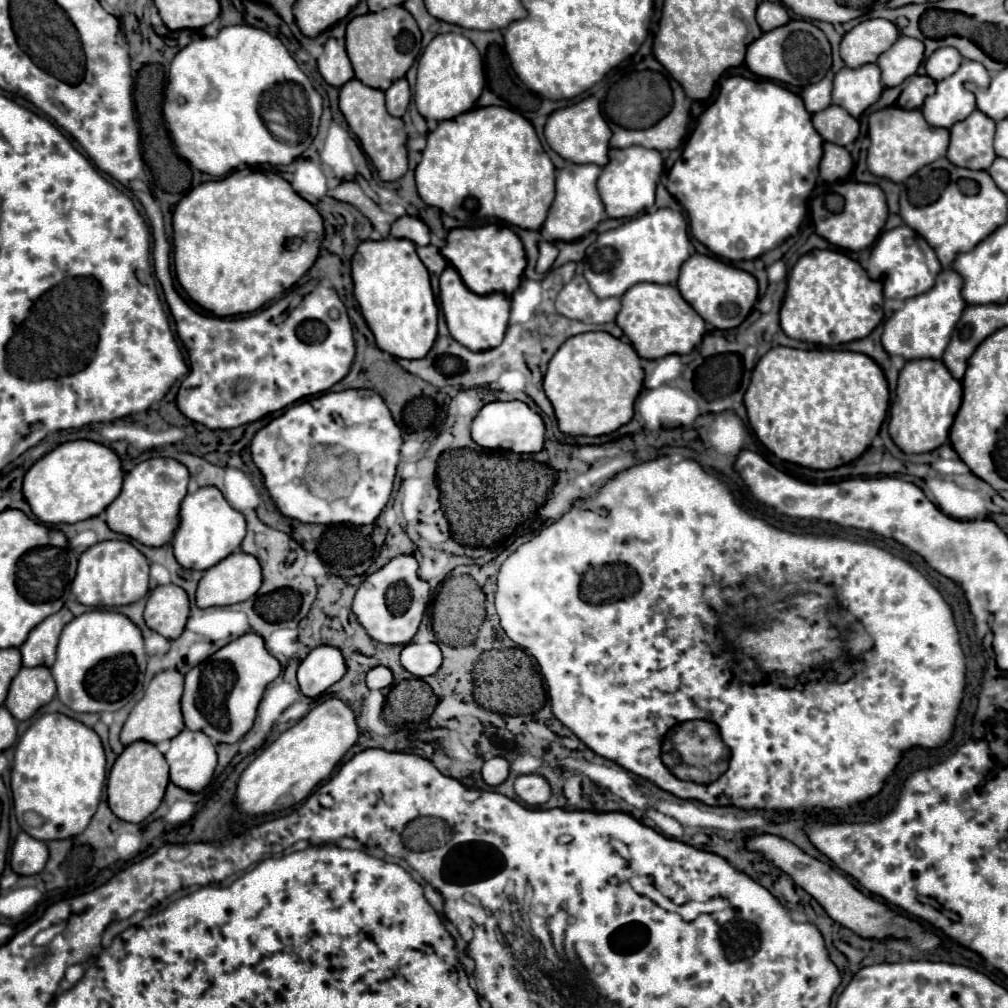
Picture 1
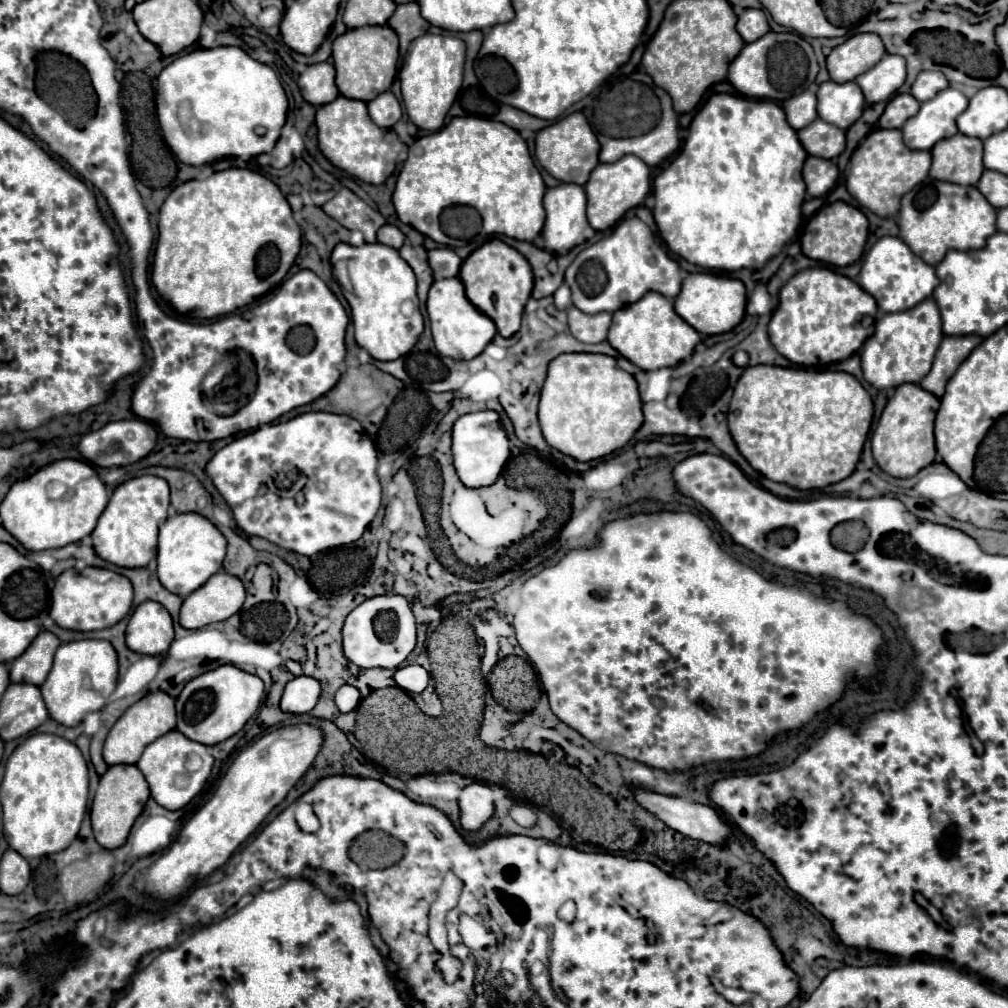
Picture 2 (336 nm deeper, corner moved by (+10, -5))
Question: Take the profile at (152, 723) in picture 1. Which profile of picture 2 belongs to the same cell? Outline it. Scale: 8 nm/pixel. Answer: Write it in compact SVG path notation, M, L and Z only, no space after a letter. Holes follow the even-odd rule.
M153 691L141 697L135 705L131 705L111 727L105 747L103 747L103 759L107 765L117 765L117 763L137 763L143 749L159 739L161 735L169 733L175 729L175 701L171 695L165 691Z

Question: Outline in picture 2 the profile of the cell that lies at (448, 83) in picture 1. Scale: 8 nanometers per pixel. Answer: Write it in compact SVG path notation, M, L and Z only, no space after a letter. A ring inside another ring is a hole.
M423 35L415 39L399 71L403 103L409 119L425 131L437 131L445 123L445 115L451 109L463 81L465 43L453 35Z

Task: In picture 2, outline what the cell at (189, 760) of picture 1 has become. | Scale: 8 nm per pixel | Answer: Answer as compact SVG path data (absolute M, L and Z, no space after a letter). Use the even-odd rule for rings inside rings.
M171 731L145 747L141 759L137 761L137 767L141 769L141 773L145 775L145 779L149 783L151 797L161 807L177 811L177 809L185 807L203 789L203 785L211 773L211 767L213 767L213 757L211 757L207 745L191 741L191 739L183 737L183 733L179 733L179 731Z

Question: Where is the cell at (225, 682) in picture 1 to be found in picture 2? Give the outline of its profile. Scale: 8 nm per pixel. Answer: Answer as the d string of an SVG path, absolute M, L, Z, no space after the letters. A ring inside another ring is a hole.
M221 665L213 671L207 671L191 679L177 701L177 731L181 731L191 741L203 745L217 745L249 721L249 717L259 709L263 699L263 681L257 675L251 675L235 665Z

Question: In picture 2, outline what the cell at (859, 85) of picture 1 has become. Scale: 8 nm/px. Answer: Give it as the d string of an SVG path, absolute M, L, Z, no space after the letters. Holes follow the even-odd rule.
M825 81L819 85L817 91L817 113L823 121L831 121L833 125L839 125L839 129L851 127L863 113L865 101L863 91L855 81L847 83L835 83Z

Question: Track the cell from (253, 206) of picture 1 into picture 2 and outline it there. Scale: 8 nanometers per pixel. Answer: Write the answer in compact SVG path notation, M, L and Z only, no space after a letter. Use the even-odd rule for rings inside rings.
M251 169L217 171L207 179L187 181L171 191L159 209L159 239L151 281L157 293L181 315L213 319L229 315L275 289L299 255L301 229L279 187Z

